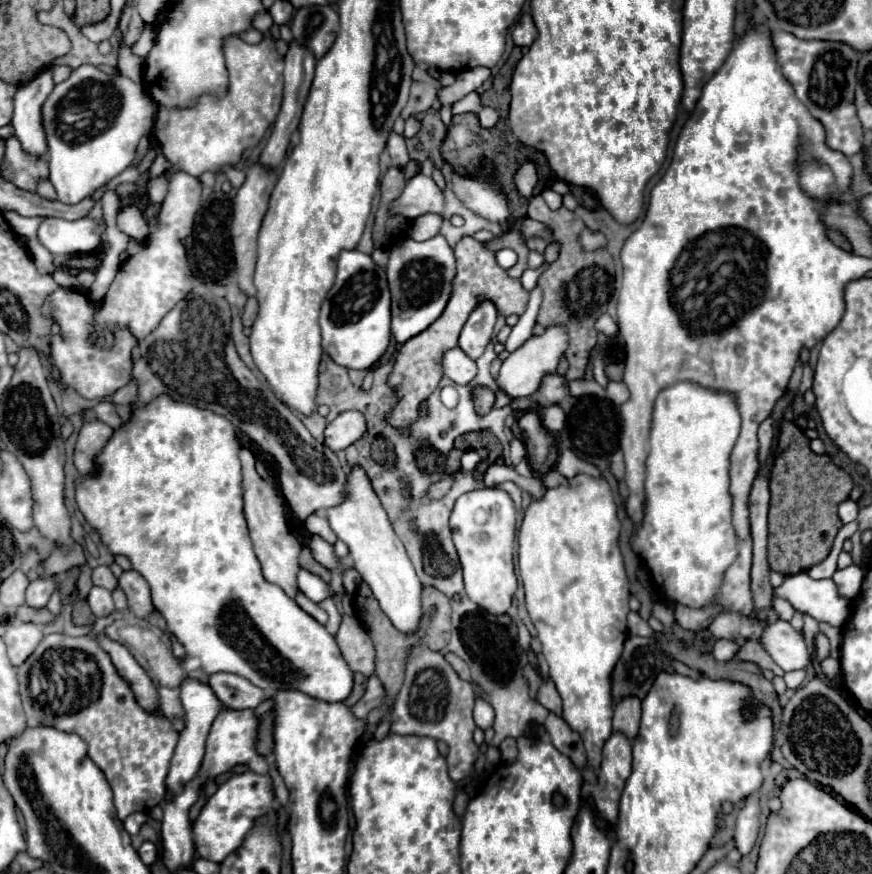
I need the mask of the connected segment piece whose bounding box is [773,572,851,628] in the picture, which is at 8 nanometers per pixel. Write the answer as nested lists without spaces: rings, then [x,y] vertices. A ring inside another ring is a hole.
[[[799,572],[787,576],[783,584],[773,590],[773,594],[819,622],[841,628],[845,620],[849,620],[851,602],[839,596],[833,580],[813,580],[807,572]]]

